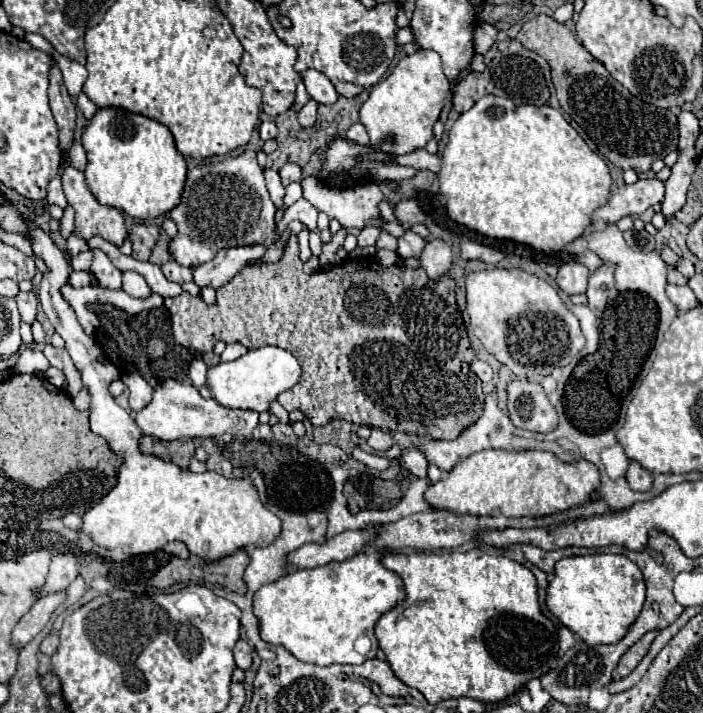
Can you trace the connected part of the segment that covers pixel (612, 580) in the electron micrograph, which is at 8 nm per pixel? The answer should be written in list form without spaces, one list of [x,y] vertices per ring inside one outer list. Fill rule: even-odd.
[[[590,554],[556,562],[546,602],[558,620],[586,644],[616,644],[638,618],[644,598],[644,576],[632,560],[624,554]]]

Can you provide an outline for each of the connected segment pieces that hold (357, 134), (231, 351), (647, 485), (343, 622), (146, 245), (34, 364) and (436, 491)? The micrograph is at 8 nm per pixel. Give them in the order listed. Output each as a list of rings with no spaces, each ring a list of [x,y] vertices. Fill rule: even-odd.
[[[360,122],[352,124],[352,126],[346,130],[346,136],[348,136],[350,140],[358,142],[358,144],[368,144],[368,142],[370,142],[370,140],[368,140],[368,134],[366,134],[366,128],[364,128]]]
[[[230,344],[230,346],[226,346],[226,350],[224,350],[224,354],[220,356],[224,362],[230,362],[230,360],[236,360],[238,356],[242,356],[242,354],[246,354],[248,350],[242,346],[242,344]]]
[[[636,460],[630,462],[628,472],[626,472],[626,480],[628,480],[630,488],[638,490],[638,492],[646,492],[652,488],[652,474],[648,470],[644,470]]]
[[[386,550],[360,552],[350,560],[330,562],[318,568],[294,570],[280,580],[262,586],[254,596],[254,614],[260,620],[262,640],[284,646],[298,660],[318,666],[362,664],[378,652],[374,626],[380,616],[406,598],[402,578],[386,570],[382,558]],[[358,636],[372,640],[368,654],[358,654],[354,642]]]
[[[134,224],[130,228],[130,240],[132,240],[132,248],[134,248],[132,258],[146,262],[150,258],[158,232],[160,232],[160,226],[156,226],[156,224]]]
[[[22,348],[14,366],[16,374],[32,374],[32,372],[46,372],[50,368],[50,362],[38,348]]]
[[[482,450],[468,458],[464,458],[460,464],[456,464],[444,480],[438,480],[432,484],[426,492],[426,500],[436,510],[450,510],[456,514],[470,514],[470,516],[506,516],[506,518],[542,518],[550,516],[562,510],[568,510],[572,506],[582,506],[592,500],[592,494],[596,494],[600,488],[600,472],[594,464],[588,460],[578,462],[562,462],[552,452],[542,450]]]

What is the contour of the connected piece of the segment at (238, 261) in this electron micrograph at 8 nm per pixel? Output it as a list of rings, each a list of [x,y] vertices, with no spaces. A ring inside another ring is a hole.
[[[242,246],[242,248],[226,248],[216,254],[214,260],[200,264],[194,270],[194,284],[204,288],[210,286],[218,290],[228,280],[236,276],[236,272],[252,260],[260,260],[266,254],[264,246]]]

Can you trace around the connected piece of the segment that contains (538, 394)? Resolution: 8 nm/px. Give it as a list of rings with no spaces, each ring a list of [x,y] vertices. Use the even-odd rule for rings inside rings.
[[[512,382],[508,386],[508,412],[512,424],[524,430],[552,432],[558,426],[556,410],[538,382]]]

